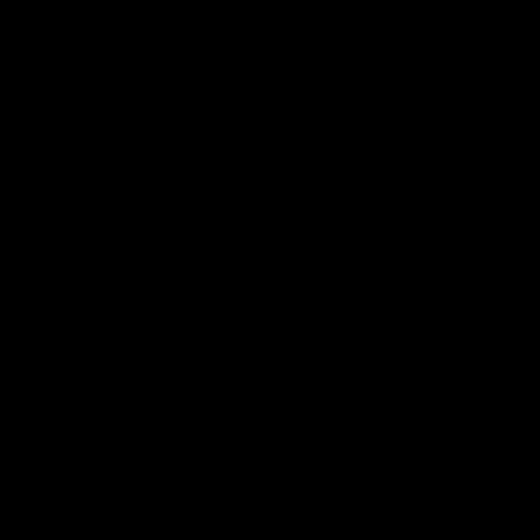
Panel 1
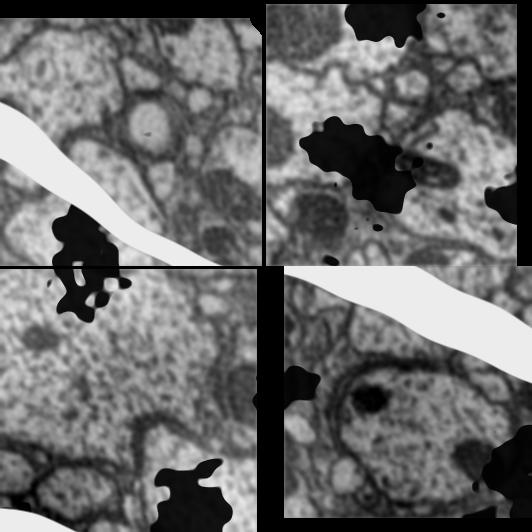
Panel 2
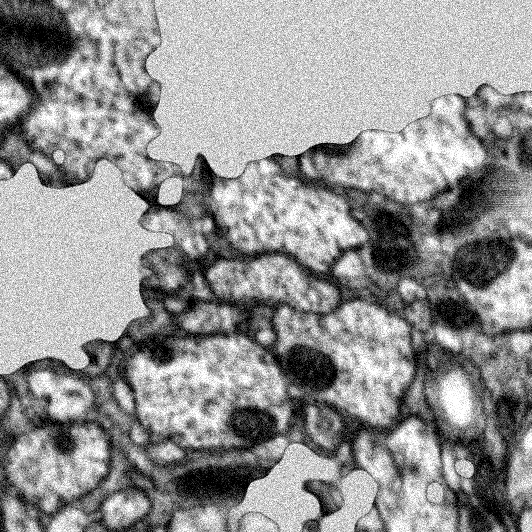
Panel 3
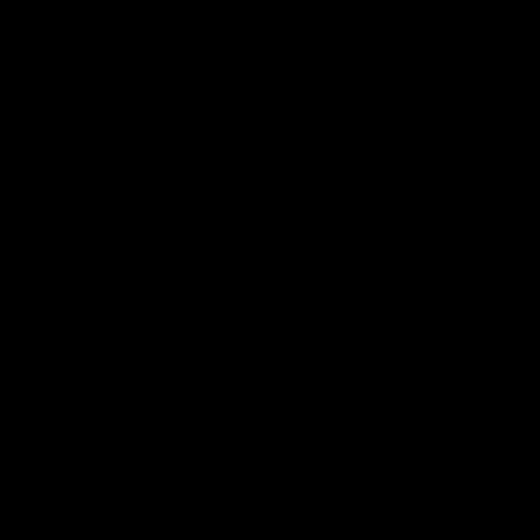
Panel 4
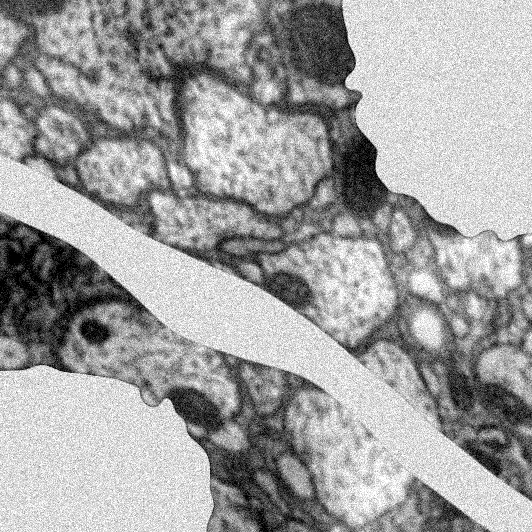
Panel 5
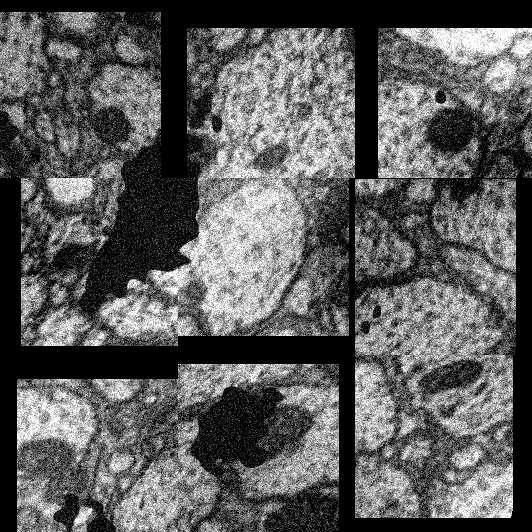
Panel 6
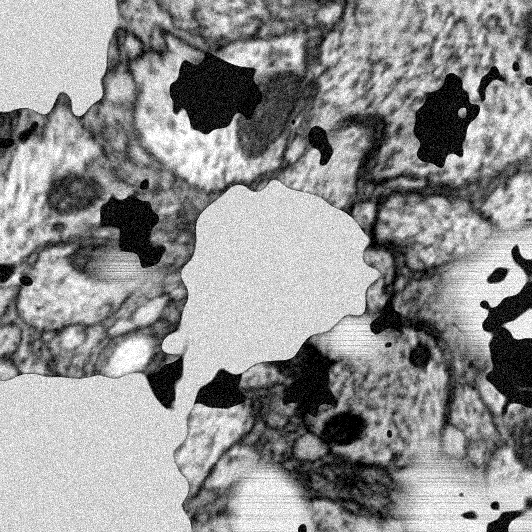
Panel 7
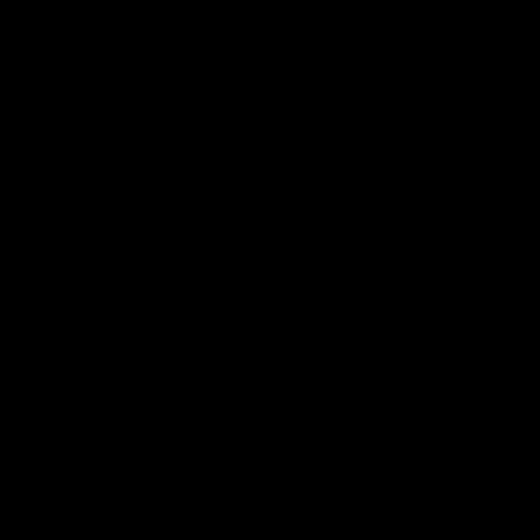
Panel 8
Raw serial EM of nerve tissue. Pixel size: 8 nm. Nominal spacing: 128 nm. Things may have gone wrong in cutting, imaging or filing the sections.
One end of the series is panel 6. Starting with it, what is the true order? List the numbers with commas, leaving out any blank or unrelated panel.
6, 2, 5, 7, 3

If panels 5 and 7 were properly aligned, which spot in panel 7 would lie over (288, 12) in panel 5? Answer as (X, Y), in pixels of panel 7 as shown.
(302, 80)

